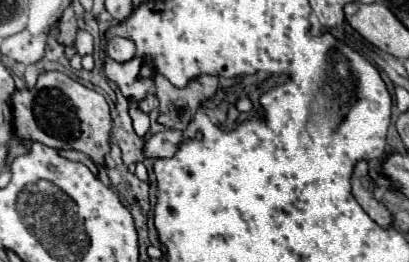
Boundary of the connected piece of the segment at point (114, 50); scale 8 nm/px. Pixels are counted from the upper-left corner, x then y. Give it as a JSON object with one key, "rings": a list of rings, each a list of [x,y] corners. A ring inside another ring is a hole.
{"rings":[[[111,38],[107,44],[107,54],[117,62],[131,60],[135,54],[135,44],[127,38]]]}

